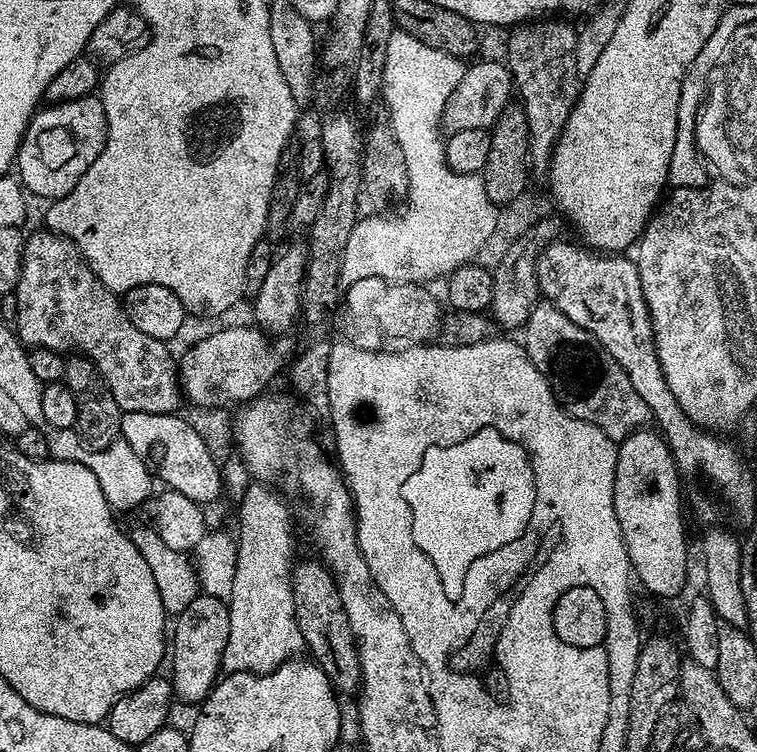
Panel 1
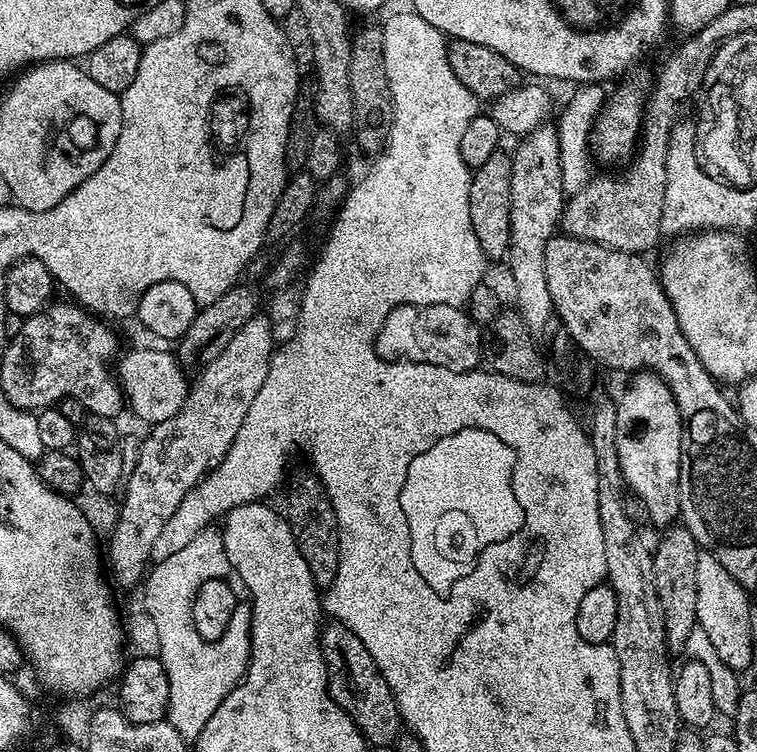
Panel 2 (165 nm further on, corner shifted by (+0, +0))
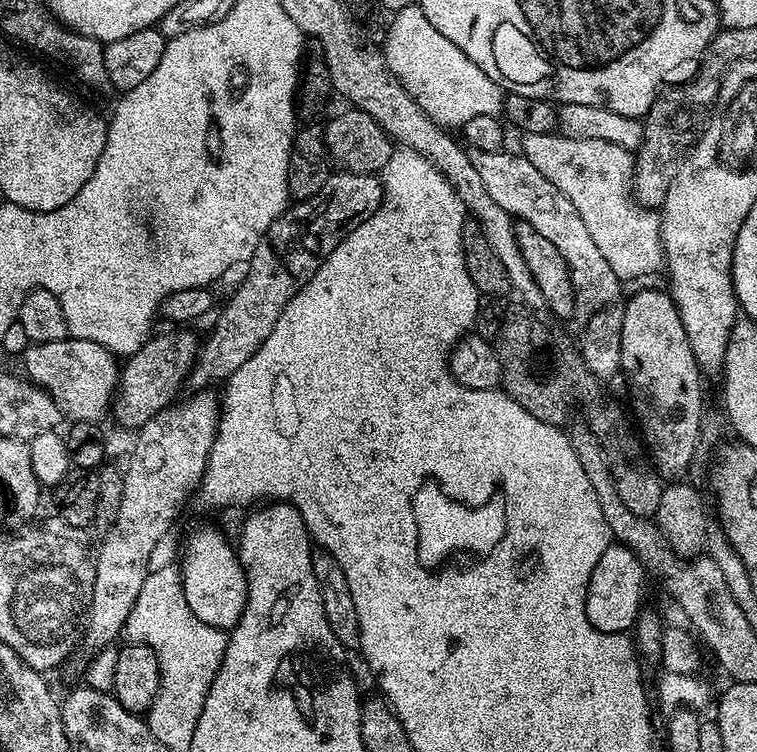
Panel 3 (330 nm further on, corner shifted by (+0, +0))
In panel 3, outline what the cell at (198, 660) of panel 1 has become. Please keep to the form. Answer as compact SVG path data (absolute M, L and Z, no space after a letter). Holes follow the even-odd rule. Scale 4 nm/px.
M219 527L200 528L189 538L185 548L183 545L178 567L186 603L193 614L215 628L235 628L248 601L248 579L233 541Z

